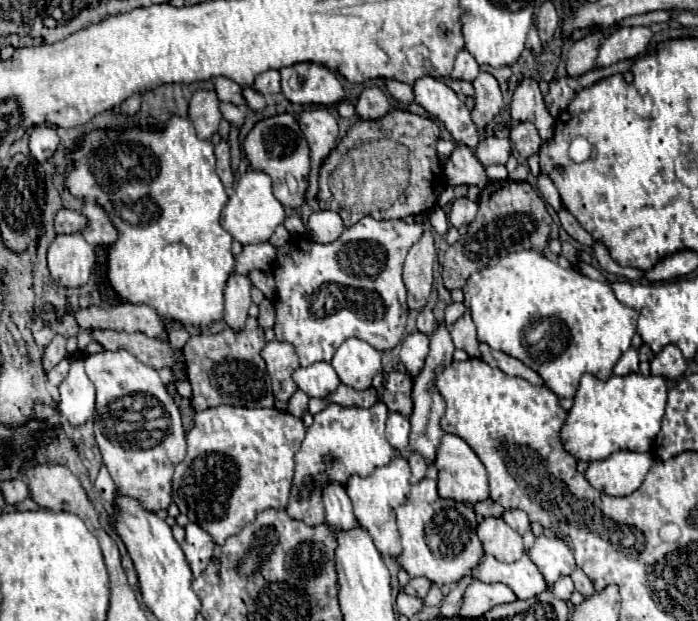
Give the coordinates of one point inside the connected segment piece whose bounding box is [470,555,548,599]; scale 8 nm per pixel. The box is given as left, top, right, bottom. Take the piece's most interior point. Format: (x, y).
(522, 577)

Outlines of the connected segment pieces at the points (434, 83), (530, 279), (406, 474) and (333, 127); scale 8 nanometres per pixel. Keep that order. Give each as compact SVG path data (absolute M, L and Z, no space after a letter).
M424 75L414 83L414 101L422 105L430 115L438 117L454 141L468 145L470 149L478 147L478 129L470 119L470 111L458 99L458 95L438 77Z
M534 249L510 253L494 267L472 273L462 291L464 307L470 311L478 329L478 341L486 341L492 349L520 359L524 365L534 369L544 379L546 387L558 397L574 397L584 373L608 379L612 375L612 367L622 355L622 349L626 351L630 347L636 333L638 313L622 305L608 283L594 281L574 269L562 269L558 263Z
M396 455L392 457L392 461L384 467L378 467L372 475L368 477L360 477L360 475L352 475L346 483L348 489L348 497L354 505L354 515L360 521L360 525L370 533L370 537L374 539L374 545L378 547L380 553L398 557L402 547L400 547L400 535L396 529L396 515L394 509L406 501L408 489L410 489L410 465L408 465L408 457L406 455Z
M310 109L298 115L298 125L310 145L312 171L308 175L306 199L314 199L318 193L318 169L328 153L336 147L338 123L326 109Z

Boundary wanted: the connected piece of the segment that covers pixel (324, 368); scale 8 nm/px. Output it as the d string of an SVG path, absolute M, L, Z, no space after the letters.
M330 363L300 367L294 371L294 381L308 397L326 397L340 385L340 379Z

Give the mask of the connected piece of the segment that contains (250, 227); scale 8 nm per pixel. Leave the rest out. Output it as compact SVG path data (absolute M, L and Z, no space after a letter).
M248 169L236 183L232 197L222 209L222 227L242 245L268 241L274 229L284 221L284 207L272 193L272 179L256 169Z

